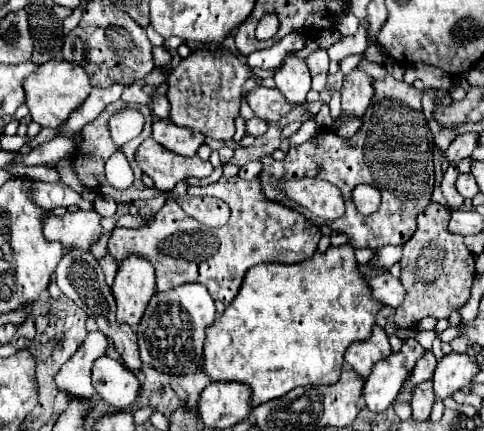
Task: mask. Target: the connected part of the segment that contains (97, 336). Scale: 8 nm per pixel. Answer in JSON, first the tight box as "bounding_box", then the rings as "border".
{"bounding_box":[54,332,108,400],"border":[[[90,332],[88,338],[84,340],[84,344],[78,348],[78,352],[56,374],[54,382],[56,382],[58,390],[62,390],[66,396],[78,398],[78,400],[92,398],[96,394],[96,390],[92,388],[92,382],[90,382],[92,364],[96,360],[96,356],[106,354],[106,346],[108,346],[108,340],[102,332]]]}

